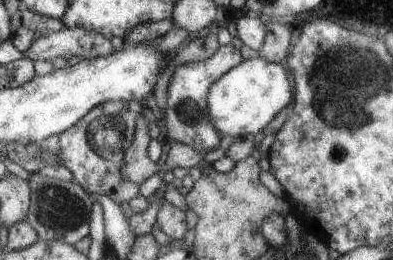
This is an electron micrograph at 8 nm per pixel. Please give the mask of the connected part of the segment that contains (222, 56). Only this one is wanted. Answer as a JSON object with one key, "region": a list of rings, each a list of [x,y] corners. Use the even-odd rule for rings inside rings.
{"region":[[[227,44],[219,48],[206,59],[186,62],[176,66],[173,74],[168,79],[166,94],[166,109],[164,120],[159,125],[166,128],[166,141],[178,142],[198,152],[207,152],[218,145],[218,131],[212,127],[209,119],[207,91],[216,79],[234,66],[244,61],[240,56],[240,50]]]}

